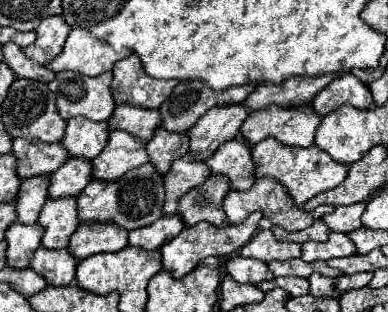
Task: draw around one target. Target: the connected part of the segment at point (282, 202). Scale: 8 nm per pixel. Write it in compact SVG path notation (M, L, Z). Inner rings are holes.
M259 177L259 179L255 179L251 189L247 189L247 191L229 191L223 199L223 211L227 213L229 223L241 223L243 217L247 217L251 211L257 211L257 209L263 211L263 215L269 217L275 225L281 225L287 231L305 229L315 219L321 219L321 215L327 215L327 213L335 211L333 205L321 205L321 207L315 207L313 211L303 211L301 207L293 205L293 199L287 193L287 189L281 183L277 183L273 177Z

